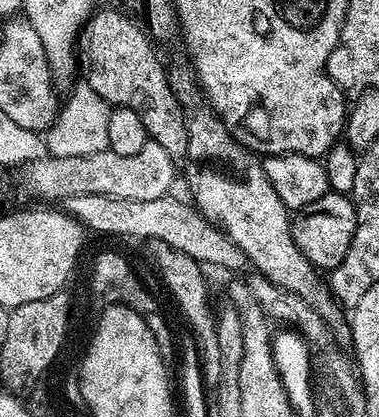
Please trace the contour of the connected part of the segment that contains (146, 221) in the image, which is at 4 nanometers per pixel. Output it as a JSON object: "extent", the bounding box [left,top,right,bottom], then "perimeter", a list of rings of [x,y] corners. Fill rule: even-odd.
{"extent":[61,195,249,274],"perimeter":[[[73,195],[64,197],[61,205],[84,230],[108,233],[111,237],[136,237],[144,243],[160,241],[204,267],[216,265],[219,269],[232,269],[232,274],[242,274],[242,269],[247,269],[249,265],[245,251],[241,251],[241,247],[237,247],[237,243],[233,243],[233,239],[229,239],[223,229],[204,217],[194,204],[186,200],[183,202],[175,196],[168,195],[161,199],[117,199],[109,195]]]}

